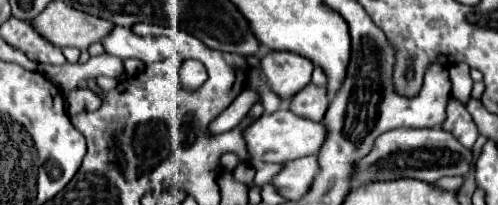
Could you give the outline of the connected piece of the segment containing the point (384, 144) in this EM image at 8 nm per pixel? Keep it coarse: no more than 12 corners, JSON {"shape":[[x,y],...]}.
{"shape":[[396,128],[358,162],[354,188],[464,176],[472,150],[440,128]]}

